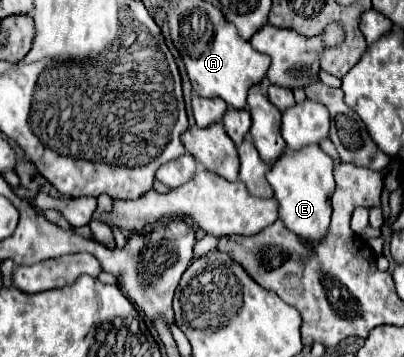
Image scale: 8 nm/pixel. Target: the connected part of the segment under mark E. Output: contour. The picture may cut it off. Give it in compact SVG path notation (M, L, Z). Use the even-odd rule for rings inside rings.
M306 146L306 150L286 152L278 162L272 164L266 174L270 186L274 188L274 196L280 204L280 220L284 226L296 236L312 242L320 242L328 234L330 224L330 198L334 194L334 174L332 174L332 158L320 150L320 146Z

